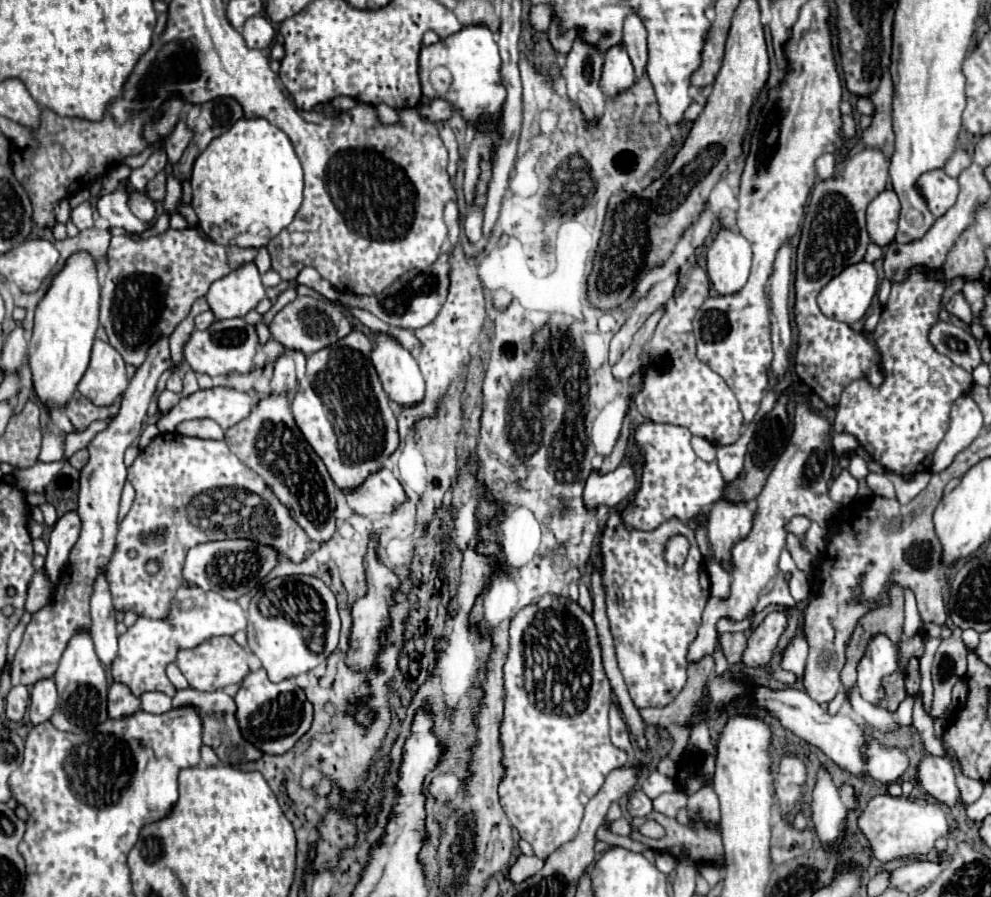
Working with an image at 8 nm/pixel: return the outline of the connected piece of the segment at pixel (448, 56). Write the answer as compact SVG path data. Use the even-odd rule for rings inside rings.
M483 23L465 25L461 31L445 37L445 39L439 39L433 45L423 47L421 55L419 55L419 77L421 77L423 95L427 99L443 97L461 113L463 121L469 127L473 127L475 131L499 135L507 89L505 89L503 77L501 77L499 47L493 39L493 31L487 25L483 25ZM439 69L443 69L449 75L449 81L445 79L441 83L441 87L433 87L431 75Z

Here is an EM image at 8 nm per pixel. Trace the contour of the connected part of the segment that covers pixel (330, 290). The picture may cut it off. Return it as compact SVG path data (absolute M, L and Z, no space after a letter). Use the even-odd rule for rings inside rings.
M313 267L303 269L299 273L299 277L297 277L297 283L307 285L307 287L313 287L317 293L321 293L323 297L327 297L329 301L337 301L339 299L339 291L329 281L325 281Z

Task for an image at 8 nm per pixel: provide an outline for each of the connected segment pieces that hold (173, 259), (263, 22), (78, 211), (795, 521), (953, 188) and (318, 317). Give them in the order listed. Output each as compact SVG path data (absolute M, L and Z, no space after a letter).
M197 227L167 229L157 237L133 241L113 237L109 245L109 269L101 289L101 323L109 343L121 353L125 363L139 367L145 361L149 343L173 329L189 315L195 299L207 295L213 281L229 275L237 267L255 259L255 249L225 247L199 235Z
M255 15L255 17L249 17L245 21L245 25L241 27L241 35L243 35L243 39L249 47L265 49L273 41L275 29L273 29L271 21L265 15Z
M85 201L85 203L77 205L77 207L73 207L73 211L71 211L71 221L75 223L75 227L77 227L79 231L93 227L93 207L91 207L91 203Z
M795 515L795 517L785 525L785 529L791 531L793 535L797 535L797 537L803 537L803 535L807 533L809 525L811 525L809 519L805 519L805 517L801 517L801 515Z
M943 169L931 171L929 175L921 175L919 187L929 203L929 211L933 211L935 217L943 217L955 205L959 195L957 179L945 175Z
M299 295L295 301L291 301L289 305L285 305L275 319L269 325L271 337L281 343L285 349L297 349L303 351L305 355L317 353L333 343L337 343L339 339L347 337L351 333L351 321L347 319L347 315L343 313L343 309L339 305L309 297L309 295Z

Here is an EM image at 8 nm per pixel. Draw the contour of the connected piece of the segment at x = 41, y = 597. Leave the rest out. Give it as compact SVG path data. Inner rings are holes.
M37 571L29 583L29 595L27 595L27 603L25 603L25 611L27 613L37 613L39 609L43 609L47 605L51 597L49 591L49 579L45 579L43 571Z

